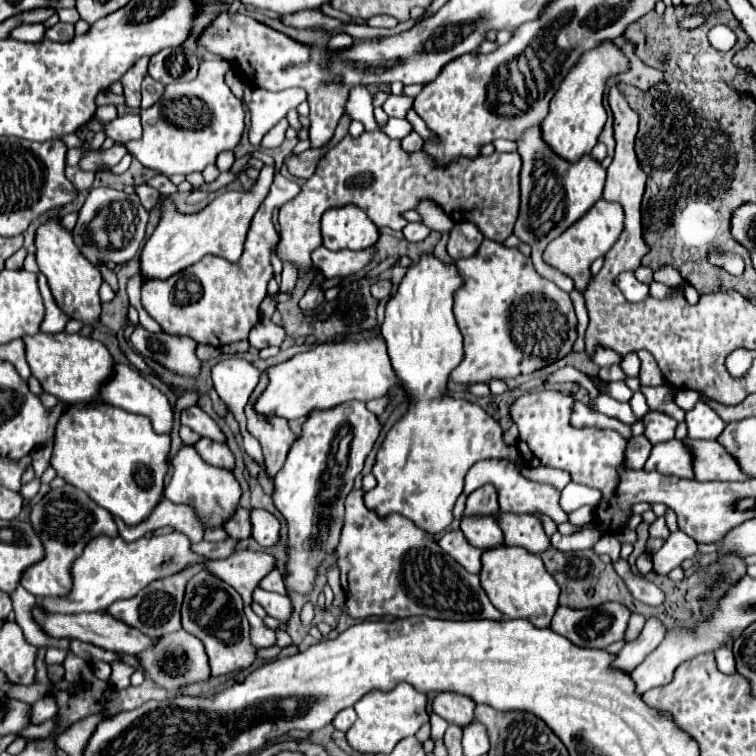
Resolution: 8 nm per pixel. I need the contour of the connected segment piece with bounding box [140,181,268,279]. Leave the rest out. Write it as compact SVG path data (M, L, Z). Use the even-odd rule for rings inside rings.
M258 181L252 191L226 191L222 197L216 197L202 211L192 215L180 213L172 197L162 197L160 223L154 229L152 237L146 241L140 255L140 273L144 275L144 279L166 279L200 261L206 253L220 255L228 261L238 261L244 249L250 221L262 205L266 193L268 191L264 189L264 181Z

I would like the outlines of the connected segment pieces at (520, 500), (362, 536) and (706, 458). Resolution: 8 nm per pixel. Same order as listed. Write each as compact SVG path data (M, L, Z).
M508 459L478 461L472 469L469 469L465 476L463 492L469 495L477 488L490 483L498 491L498 503L500 503L500 511L502 513L532 513L532 511L542 511L544 515L552 517L556 523L566 523L568 515L558 505L560 493L556 489L552 489L550 485L542 485L542 483L536 483L536 481L530 481L530 479L522 477L522 473L520 473L522 467L524 467L522 461L508 461Z
M352 489L344 501L346 515L344 525L340 533L340 541L336 547L338 565L340 565L340 581L342 589L346 593L348 611L354 619L366 619L366 617L412 617L412 615L426 615L432 619L452 619L452 621L468 621L468 619L502 619L502 613L490 603L488 595L480 587L478 575L466 573L462 565L458 565L454 559L442 551L438 541L416 527L410 519L402 515L386 515L382 519L380 515L374 515L364 505L364 491Z
M684 439L694 451L694 475L698 481L740 481L748 479L736 459L726 453L718 441L708 439Z

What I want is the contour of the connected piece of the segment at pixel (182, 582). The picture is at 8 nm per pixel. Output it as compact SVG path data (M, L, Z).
M186 567L186 571L178 571L178 575L168 575L166 579L156 579L154 583L150 583L150 587L142 589L136 597L126 599L126 601L118 601L112 603L112 607L108 607L108 613L120 621L124 621L126 625L138 627L142 633L150 635L150 637L162 637L174 631L180 631L180 605L182 605L182 597L184 597L184 587L188 583L188 579L192 575L196 575L198 571L202 571L200 567Z

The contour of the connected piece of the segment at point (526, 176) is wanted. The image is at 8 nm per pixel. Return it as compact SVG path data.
M540 123L530 127L530 131L524 131L522 139L516 139L516 145L522 157L522 173L520 173L522 205L520 205L520 217L514 227L514 235L532 247L532 259L536 271L546 279L554 281L560 289L570 293L574 289L572 279L568 275L562 275L558 269L546 265L542 259L542 251L552 239L562 235L602 197L606 169L590 155L584 155L582 159L578 159L578 163L566 163L566 159L558 159L558 155L554 155L554 151L550 151L550 147L542 143Z

